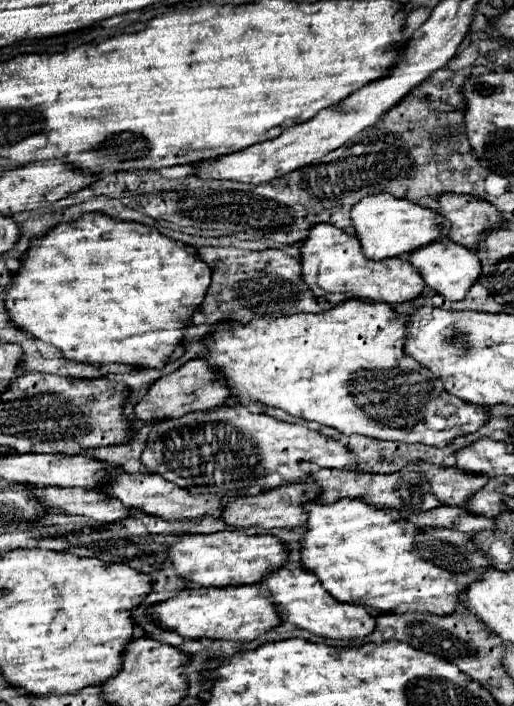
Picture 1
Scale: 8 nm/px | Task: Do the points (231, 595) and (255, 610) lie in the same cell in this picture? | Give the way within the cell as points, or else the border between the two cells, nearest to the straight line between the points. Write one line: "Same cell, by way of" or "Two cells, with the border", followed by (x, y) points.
Same cell, by way of (242, 610)

